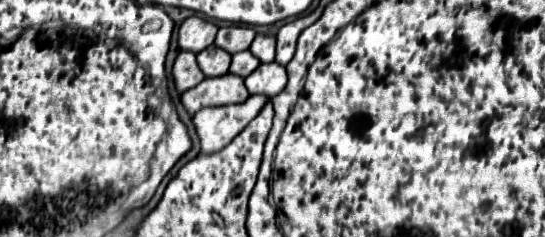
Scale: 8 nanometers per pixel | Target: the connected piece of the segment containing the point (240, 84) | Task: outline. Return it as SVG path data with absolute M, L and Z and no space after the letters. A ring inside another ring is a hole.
M224 74L218 78L204 78L200 84L184 92L180 96L182 106L192 116L206 106L222 106L222 104L240 104L248 98L248 90L244 86L244 78L234 74Z

